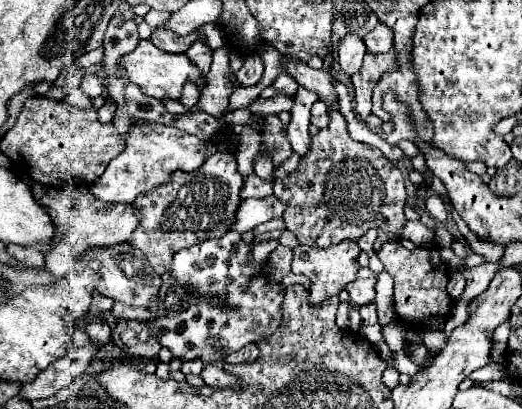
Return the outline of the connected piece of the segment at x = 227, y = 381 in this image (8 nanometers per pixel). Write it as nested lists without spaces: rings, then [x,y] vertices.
[[[221,363],[205,367],[205,369],[201,371],[201,377],[203,377],[203,381],[205,381],[205,383],[215,385],[215,387],[227,387],[227,385],[235,385],[235,383],[237,383],[237,379],[235,379],[235,377],[231,377],[229,373],[225,373],[225,371],[223,371]]]

